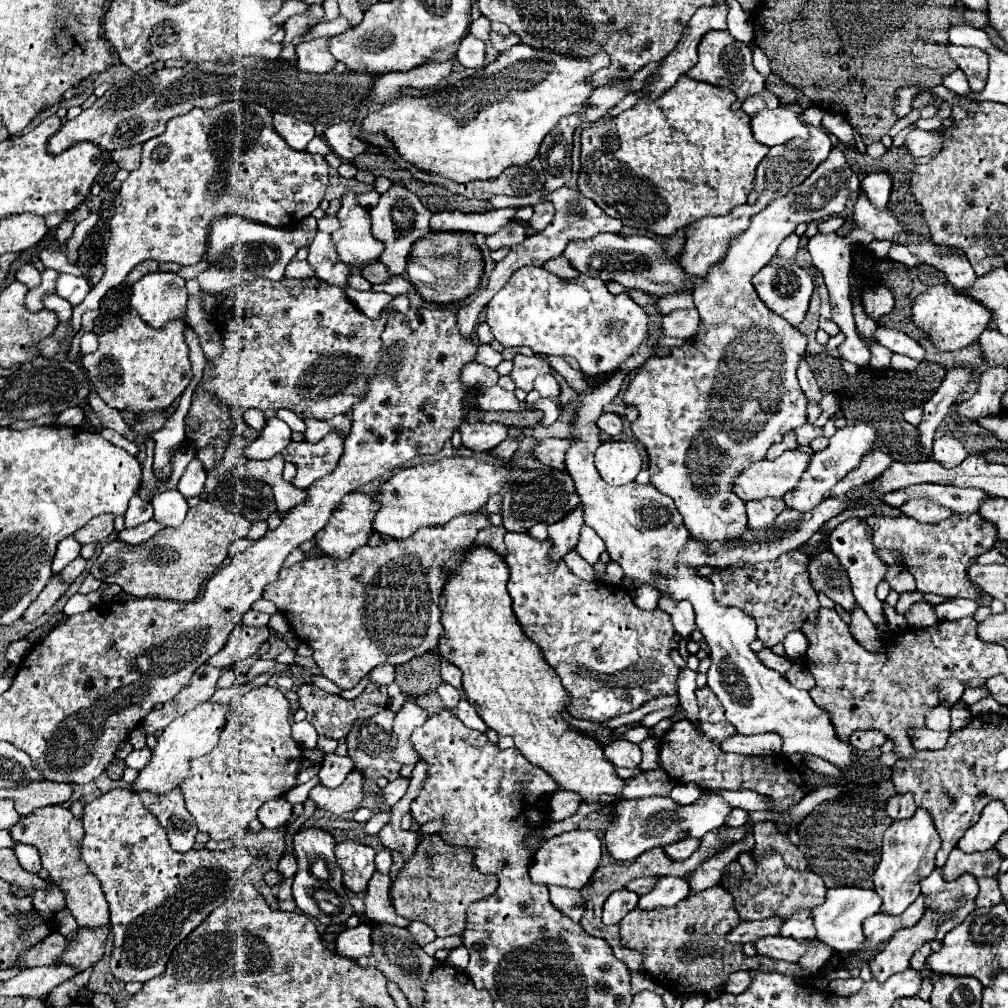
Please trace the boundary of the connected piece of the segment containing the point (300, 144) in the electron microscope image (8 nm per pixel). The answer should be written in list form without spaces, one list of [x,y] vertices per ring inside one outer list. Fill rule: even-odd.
[[[273,114],[273,126],[279,136],[295,150],[305,150],[311,138],[315,136],[315,128],[309,122],[301,122],[291,114]]]

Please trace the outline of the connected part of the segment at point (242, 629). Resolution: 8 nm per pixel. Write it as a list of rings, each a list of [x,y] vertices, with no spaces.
[[[239,624],[233,628],[231,636],[227,638],[227,644],[221,648],[221,652],[217,652],[215,656],[211,656],[207,660],[207,664],[215,666],[215,668],[231,668],[237,662],[245,660],[247,656],[251,656],[253,652],[257,652],[257,648],[269,638],[269,628],[253,628],[253,626],[245,626]]]

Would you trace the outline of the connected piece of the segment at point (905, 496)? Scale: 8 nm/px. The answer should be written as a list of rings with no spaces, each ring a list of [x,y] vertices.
[[[919,484],[911,488],[901,488],[895,492],[889,492],[883,496],[883,502],[899,508],[905,500],[915,500],[915,498],[927,498],[933,500],[957,514],[971,514],[979,512],[981,504],[989,500],[989,496],[979,490],[979,488],[959,488],[959,486],[941,486],[941,484]]]

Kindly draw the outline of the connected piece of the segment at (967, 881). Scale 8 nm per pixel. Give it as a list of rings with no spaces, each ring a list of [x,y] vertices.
[[[935,868],[927,878],[921,880],[921,892],[927,896],[927,908],[953,914],[949,922],[939,926],[937,940],[943,940],[947,930],[957,926],[975,910],[973,902],[977,898],[979,884],[973,874],[963,874],[949,882],[941,876],[941,868]]]

